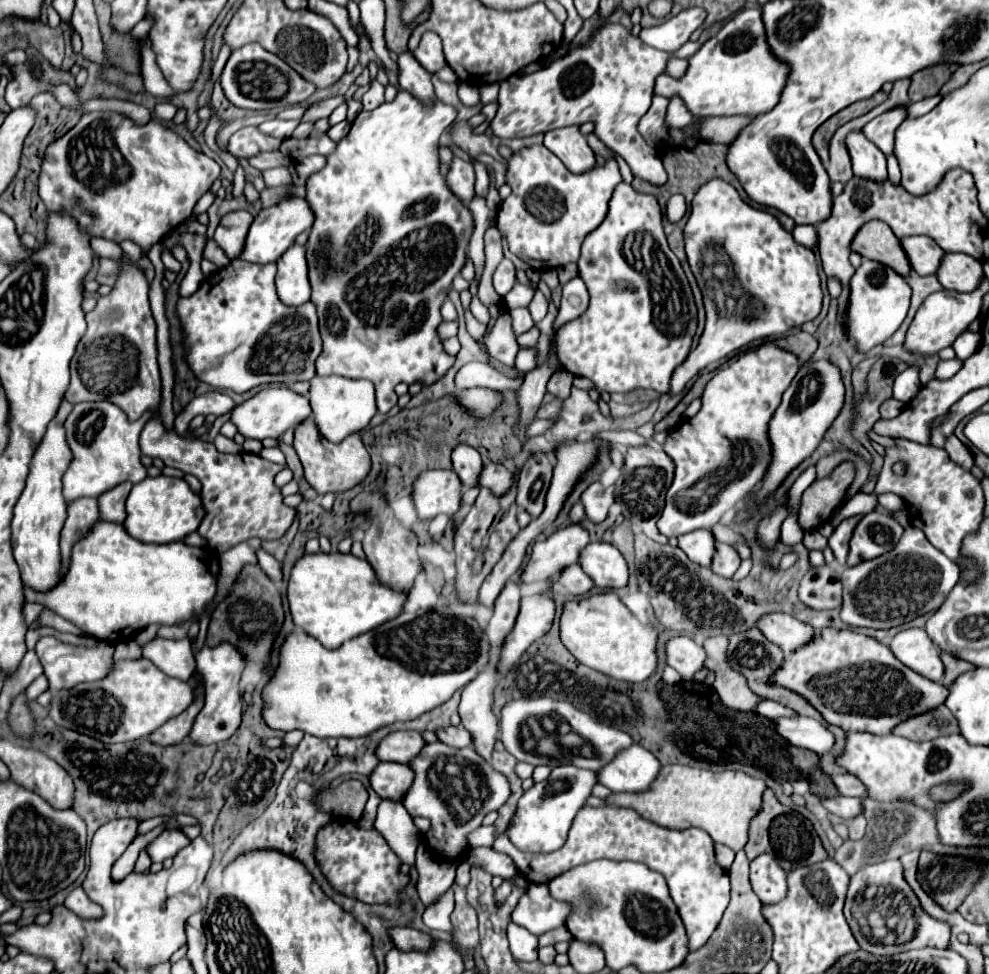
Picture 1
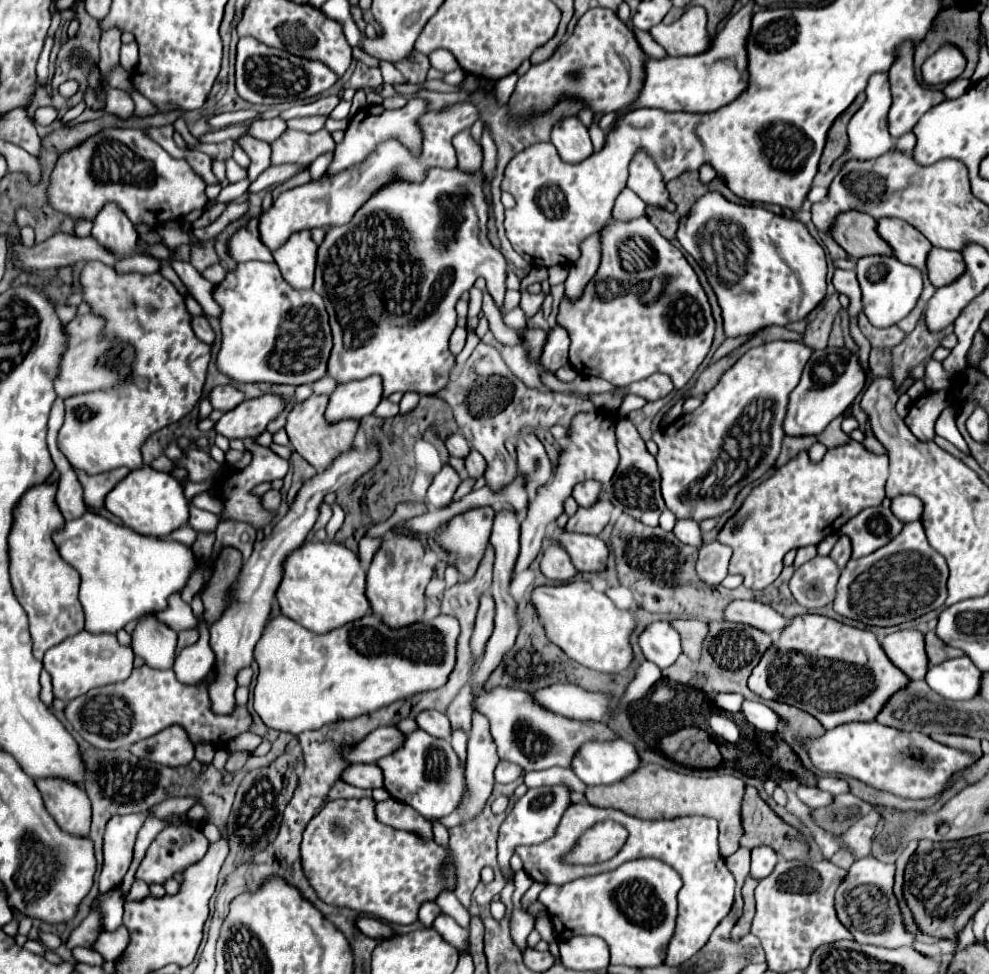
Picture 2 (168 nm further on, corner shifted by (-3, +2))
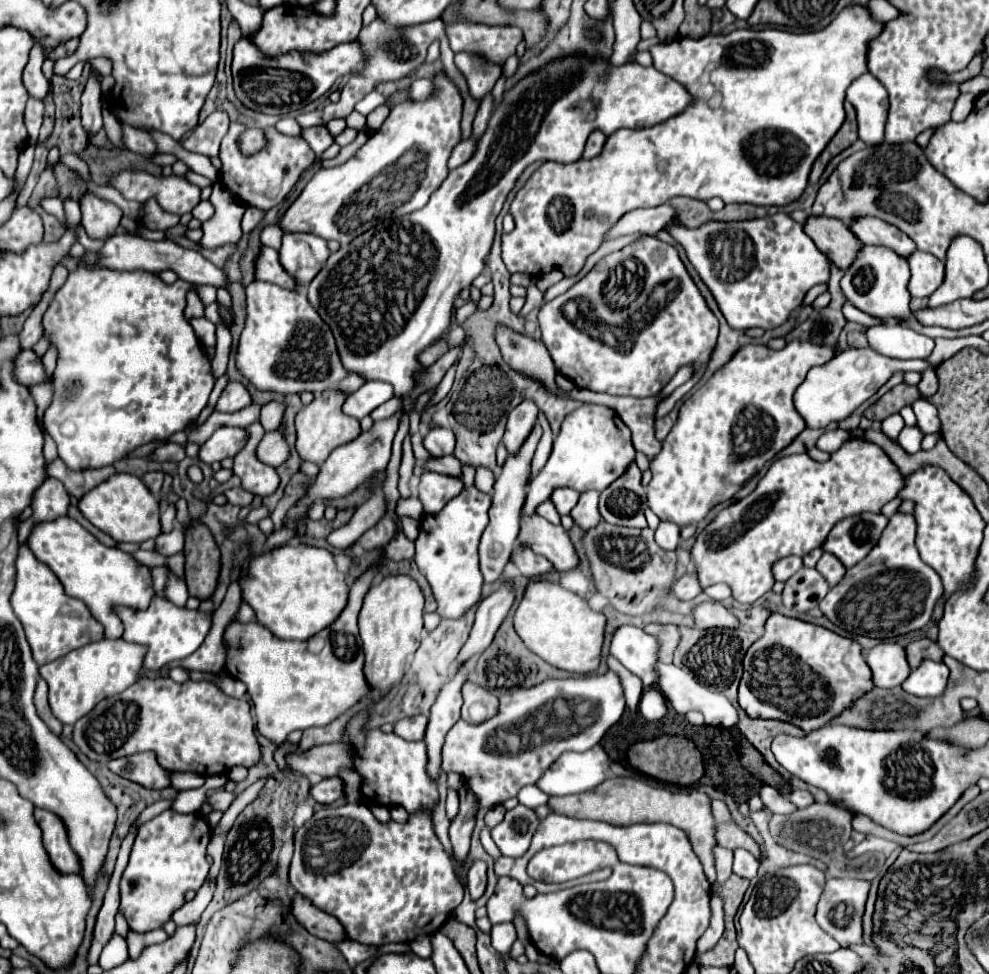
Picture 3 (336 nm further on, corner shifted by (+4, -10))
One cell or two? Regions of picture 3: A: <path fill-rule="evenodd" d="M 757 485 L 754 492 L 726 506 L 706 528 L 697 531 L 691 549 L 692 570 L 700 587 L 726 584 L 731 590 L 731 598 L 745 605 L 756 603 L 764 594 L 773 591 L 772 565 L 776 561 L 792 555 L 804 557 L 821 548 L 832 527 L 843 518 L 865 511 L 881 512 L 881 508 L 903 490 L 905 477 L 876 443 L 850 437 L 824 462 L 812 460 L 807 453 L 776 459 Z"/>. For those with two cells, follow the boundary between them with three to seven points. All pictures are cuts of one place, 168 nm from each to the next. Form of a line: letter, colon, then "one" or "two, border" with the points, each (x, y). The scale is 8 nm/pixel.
A: one

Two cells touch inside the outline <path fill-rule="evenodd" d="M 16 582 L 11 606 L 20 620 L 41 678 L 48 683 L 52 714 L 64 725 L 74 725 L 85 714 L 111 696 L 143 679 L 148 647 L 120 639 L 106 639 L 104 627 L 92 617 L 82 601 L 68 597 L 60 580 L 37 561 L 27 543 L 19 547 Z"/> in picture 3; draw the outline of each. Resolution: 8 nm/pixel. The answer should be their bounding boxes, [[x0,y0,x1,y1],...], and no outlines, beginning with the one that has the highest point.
[[11,543,105,667],[39,639,148,725]]

